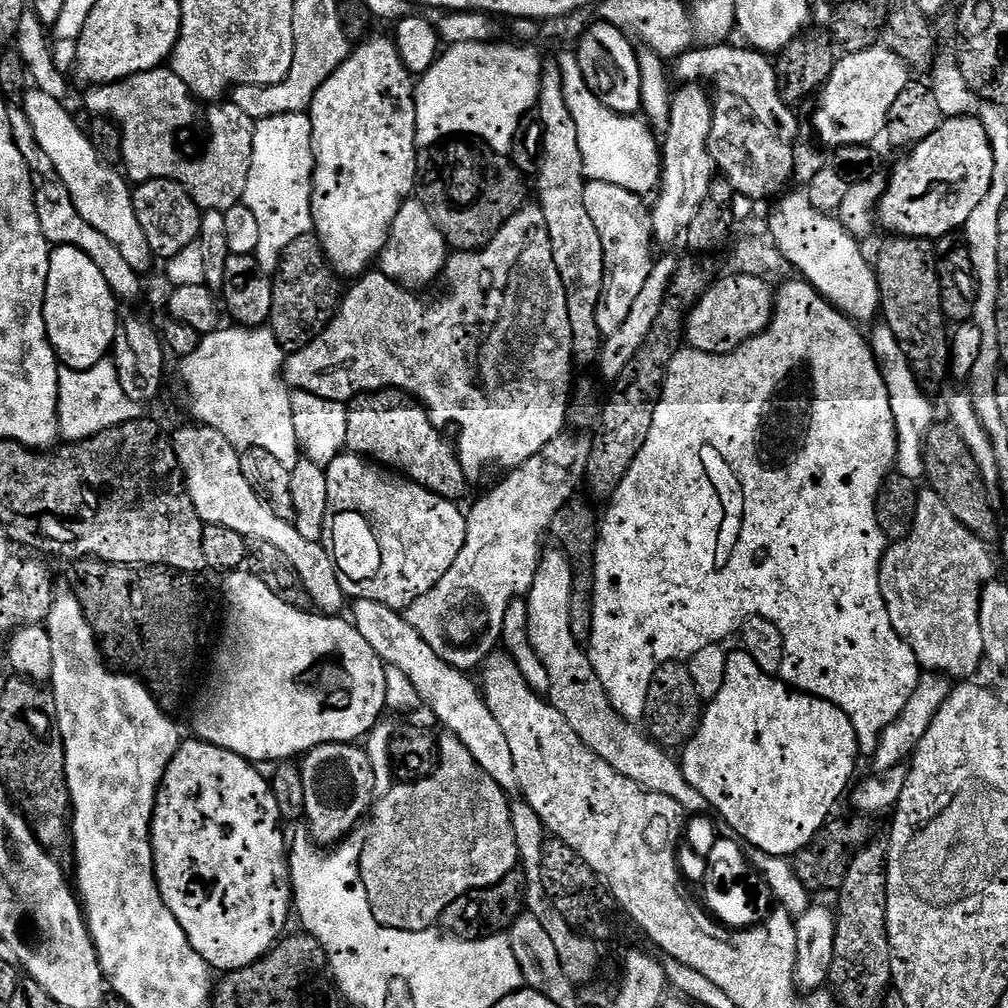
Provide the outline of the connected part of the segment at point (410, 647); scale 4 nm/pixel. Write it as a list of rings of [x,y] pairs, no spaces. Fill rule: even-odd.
[[[368,599],[357,600],[352,607],[352,623],[362,638],[373,647],[380,660],[385,665],[396,666],[404,672],[421,701],[425,705],[430,704],[433,714],[445,727],[444,730],[459,738],[470,751],[471,757],[478,762],[479,768],[490,775],[507,795],[517,795],[520,788],[506,734],[490,714],[479,685],[467,673],[442,662],[434,650],[422,640],[421,635],[409,625],[407,617],[397,609],[384,603],[370,602]]]

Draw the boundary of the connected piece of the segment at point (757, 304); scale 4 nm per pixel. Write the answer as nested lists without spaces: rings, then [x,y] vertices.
[[[727,276],[717,279],[703,298],[693,304],[686,317],[687,347],[724,356],[752,340],[772,321],[774,288],[758,277]]]

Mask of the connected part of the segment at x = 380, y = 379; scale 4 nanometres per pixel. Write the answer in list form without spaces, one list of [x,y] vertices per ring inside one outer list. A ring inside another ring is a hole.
[[[528,202],[525,203],[524,207],[514,214],[514,218],[510,218],[505,224],[499,228],[496,235],[484,245],[483,248],[478,248],[474,252],[456,252],[455,254],[449,255],[448,263],[444,266],[442,273],[442,280],[448,283],[448,293],[445,294],[441,300],[436,300],[433,304],[423,304],[418,297],[415,296],[415,291],[409,290],[405,285],[392,280],[387,274],[379,270],[369,271],[367,274],[359,277],[355,281],[356,284],[352,289],[347,289],[346,295],[341,299],[340,310],[336,313],[336,317],[333,318],[329,324],[324,327],[324,332],[318,338],[314,338],[307,344],[302,350],[291,353],[284,361],[284,382],[288,385],[289,389],[298,392],[309,392],[314,394],[318,398],[326,398],[327,400],[338,400],[341,402],[351,401],[353,398],[363,396],[370,392],[378,392],[381,390],[395,390],[397,392],[406,392],[413,400],[419,402],[426,409],[432,427],[441,430],[449,430],[448,428],[457,428],[460,433],[457,434],[456,440],[454,439],[454,447],[457,456],[460,458],[460,465],[462,470],[466,474],[466,478],[469,482],[476,482],[480,480],[484,475],[487,474],[488,468],[492,468],[495,464],[501,464],[504,470],[511,470],[522,466],[522,462],[526,462],[530,458],[534,458],[534,454],[538,454],[542,450],[542,446],[546,446],[546,442],[550,442],[554,437],[560,435],[561,432],[565,431],[566,421],[568,419],[568,410],[570,407],[570,393],[574,388],[574,375],[572,376],[572,368],[574,369],[574,357],[572,355],[572,335],[570,334],[570,310],[566,306],[566,290],[564,289],[564,283],[562,278],[558,274],[558,266],[554,266],[554,254],[552,253],[552,243],[550,242],[550,234],[546,230],[546,218],[542,214],[539,203]]]

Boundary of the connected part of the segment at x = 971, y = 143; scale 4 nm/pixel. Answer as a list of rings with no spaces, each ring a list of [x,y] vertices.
[[[971,115],[945,119],[887,177],[878,207],[878,224],[888,234],[936,242],[947,232],[963,229],[978,202],[986,198],[994,170],[992,147],[979,119]]]

